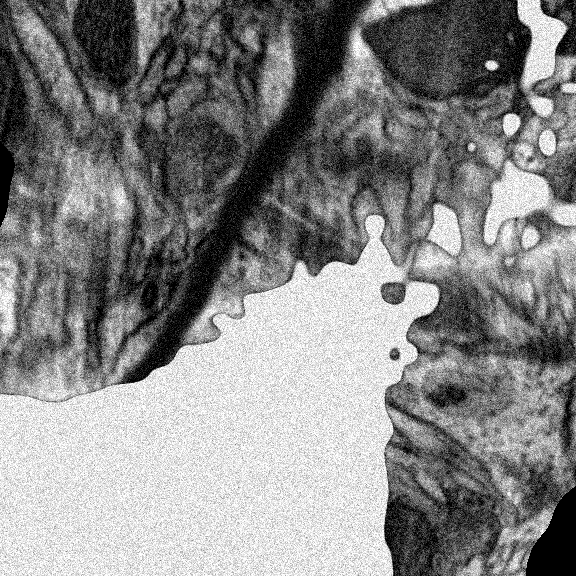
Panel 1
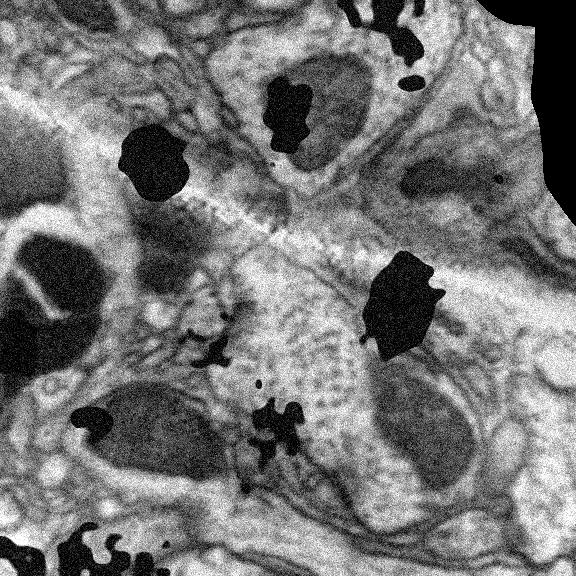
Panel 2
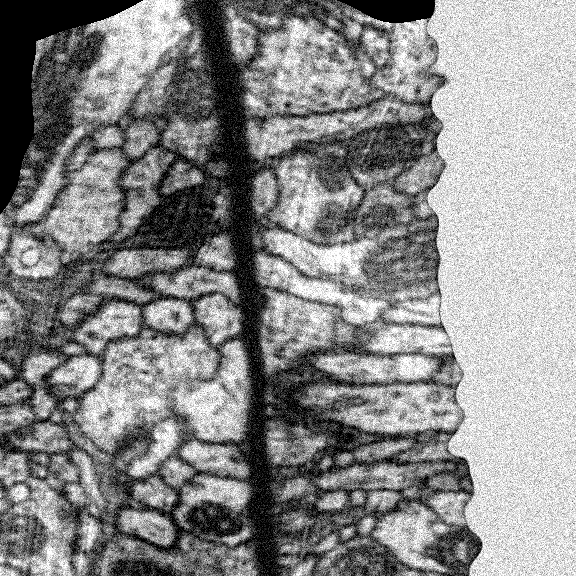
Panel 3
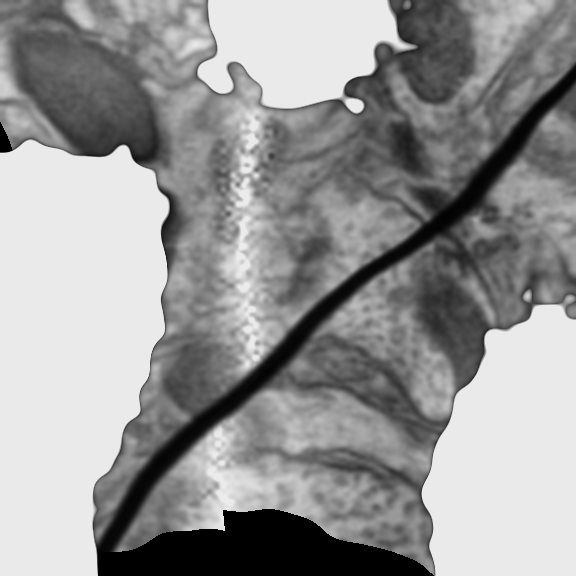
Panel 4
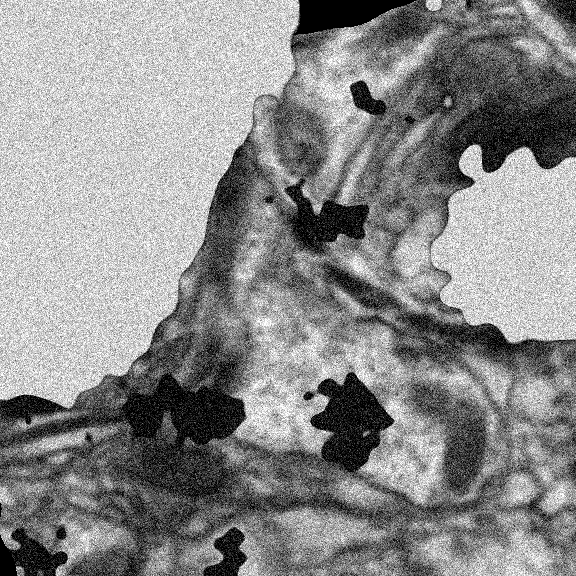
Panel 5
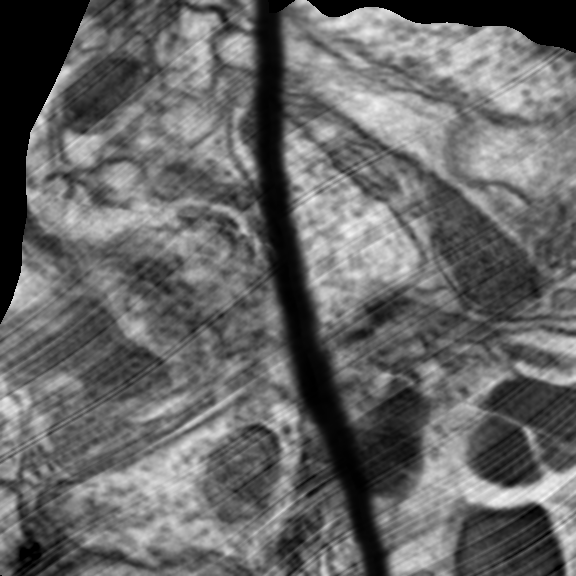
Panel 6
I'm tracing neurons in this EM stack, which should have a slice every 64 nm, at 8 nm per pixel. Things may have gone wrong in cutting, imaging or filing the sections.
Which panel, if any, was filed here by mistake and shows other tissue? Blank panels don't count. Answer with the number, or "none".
3

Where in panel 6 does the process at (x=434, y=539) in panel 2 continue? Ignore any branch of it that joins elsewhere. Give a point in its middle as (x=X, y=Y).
(x=237, y=48)

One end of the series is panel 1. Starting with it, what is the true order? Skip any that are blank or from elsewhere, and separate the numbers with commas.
1, 5, 6, 4, 2

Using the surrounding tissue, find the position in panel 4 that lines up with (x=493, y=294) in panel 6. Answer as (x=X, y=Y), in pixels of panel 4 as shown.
(x=212, y=368)

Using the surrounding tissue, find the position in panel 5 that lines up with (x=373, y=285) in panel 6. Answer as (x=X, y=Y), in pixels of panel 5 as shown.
(x=240, y=384)

